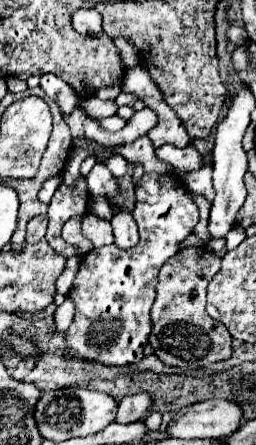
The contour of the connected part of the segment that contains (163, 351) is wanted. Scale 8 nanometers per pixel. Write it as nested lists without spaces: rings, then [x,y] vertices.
[[[207,246],[181,248],[163,264],[159,272],[157,298],[151,308],[153,330],[149,336],[149,344],[163,364],[177,366],[187,372],[231,356],[231,334],[221,322],[215,322],[205,312],[205,288],[219,268],[221,258]]]

